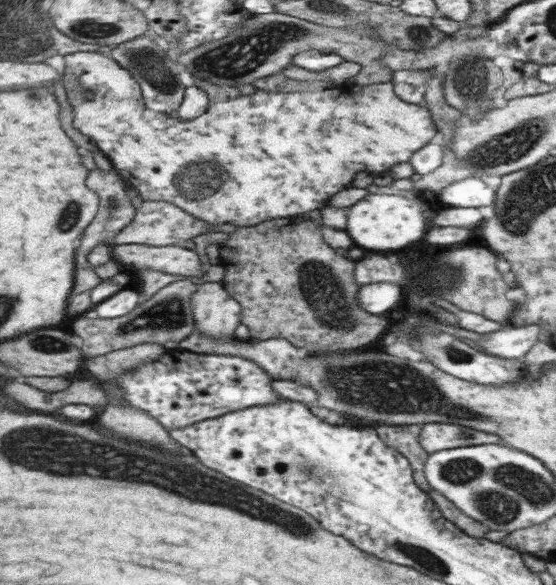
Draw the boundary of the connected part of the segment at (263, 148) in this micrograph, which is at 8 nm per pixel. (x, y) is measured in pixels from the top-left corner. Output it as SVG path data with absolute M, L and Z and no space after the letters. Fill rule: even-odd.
M83 51L66 54L64 60L63 84L75 111L73 126L99 146L121 179L138 191L143 201L175 204L182 211L205 221L210 228L203 233L206 235L221 225L235 225L237 228L255 226L309 213L317 208L323 210L323 204L329 200L327 196L333 197L347 188L355 174L363 170L379 174L395 164L408 162L412 154L423 149L438 132L432 111L424 104L407 103L397 97L393 92L393 82L387 82L387 102L377 102L371 96L329 96L329 92L303 91L285 94L257 89L253 94L240 94L235 99L211 103L201 116L183 121L177 116L149 108L136 77L116 59L99 52ZM163 176L177 176L175 188L161 182L159 178ZM167 190L177 190L177 194L167 196Z

